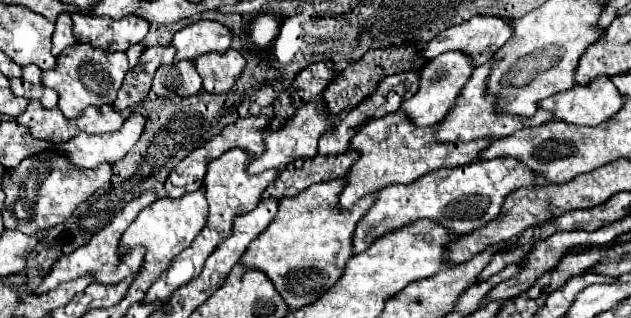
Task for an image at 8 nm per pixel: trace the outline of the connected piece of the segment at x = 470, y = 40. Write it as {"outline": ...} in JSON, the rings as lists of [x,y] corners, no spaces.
{"outline":[[[475,17],[459,27],[449,27],[419,51],[423,59],[435,59],[445,51],[465,53],[475,67],[487,63],[511,37],[509,21],[499,17]]]}

